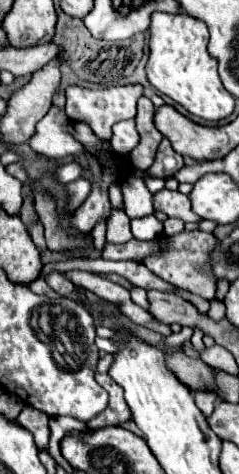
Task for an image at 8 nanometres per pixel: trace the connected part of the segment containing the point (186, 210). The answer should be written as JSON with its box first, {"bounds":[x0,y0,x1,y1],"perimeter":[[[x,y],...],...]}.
{"bounds":[153,190,201,222],"perimeter":[[[161,190],[153,196],[153,204],[155,210],[165,212],[167,216],[179,218],[183,222],[199,222],[201,218],[195,216],[195,212],[191,210],[191,200],[189,196],[181,194],[181,192],[171,192],[171,190]]]}

